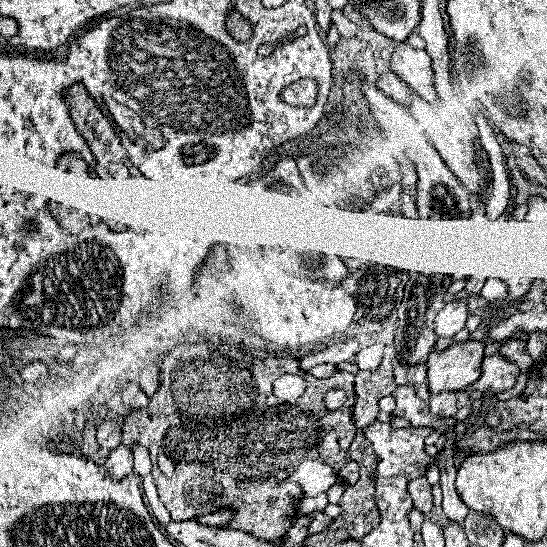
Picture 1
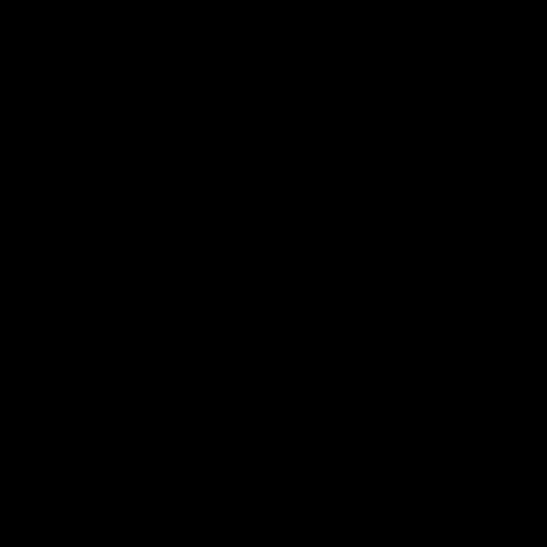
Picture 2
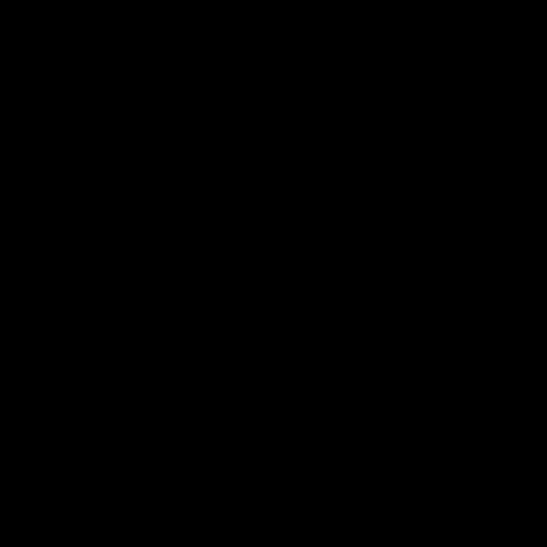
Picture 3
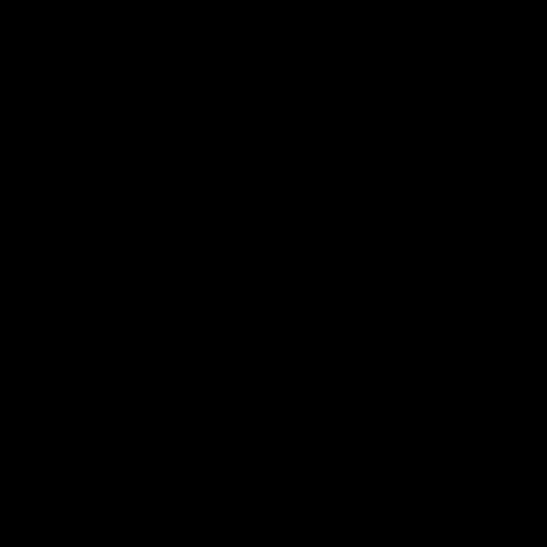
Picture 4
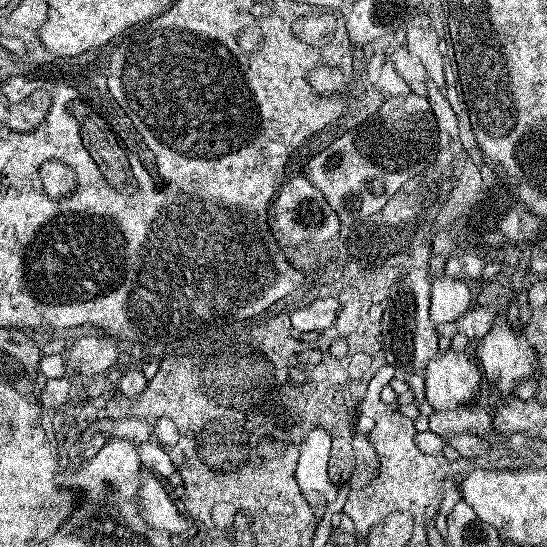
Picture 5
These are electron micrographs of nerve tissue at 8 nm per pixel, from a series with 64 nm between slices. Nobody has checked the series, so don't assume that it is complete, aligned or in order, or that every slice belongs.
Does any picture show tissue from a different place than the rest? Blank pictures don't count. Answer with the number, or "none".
none

